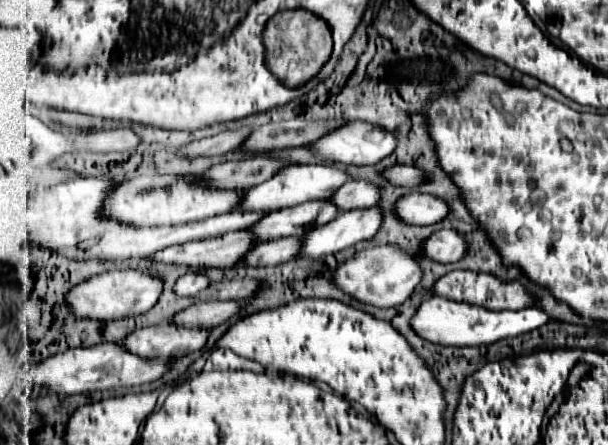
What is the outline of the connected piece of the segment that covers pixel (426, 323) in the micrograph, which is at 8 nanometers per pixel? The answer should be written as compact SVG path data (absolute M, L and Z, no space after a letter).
M434 295L418 307L416 315L410 321L410 327L414 329L414 333L418 337L422 337L430 343L470 347L470 345L490 345L504 337L516 337L516 335L536 329L536 327L542 327L546 323L550 323L550 317L538 307L528 307L522 311L490 311L480 305L442 299L438 295Z

